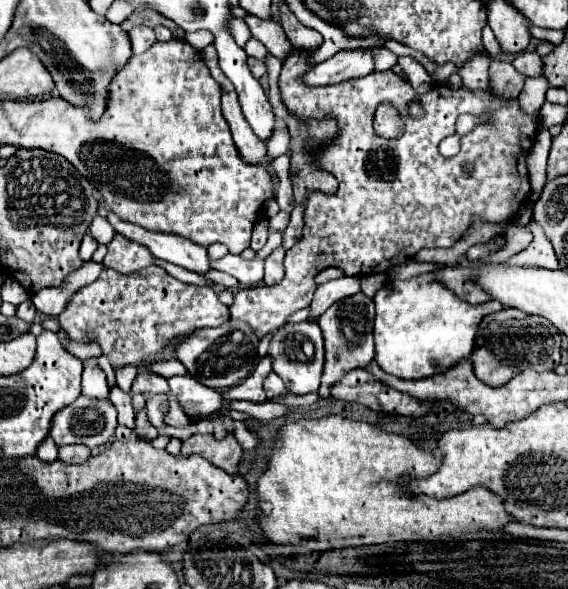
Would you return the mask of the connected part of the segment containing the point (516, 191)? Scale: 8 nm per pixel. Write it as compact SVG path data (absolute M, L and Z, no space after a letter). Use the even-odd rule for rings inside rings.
M292 50L280 74L280 96L284 106L290 114L294 114L300 122L308 120L324 120L334 118L338 122L338 134L322 148L316 148L314 162L320 170L330 172L340 182L338 192L328 195L324 192L310 192L304 202L304 234L300 242L286 252L284 258L284 280L276 286L256 286L244 288L234 296L234 304L230 306L230 316L234 320L248 322L254 332L262 338L276 328L280 328L288 318L302 308L308 308L316 290L316 274L326 268L340 268L344 276L366 276L372 272L386 272L390 266L402 264L416 256L422 248L452 248L462 234L468 230L472 216L478 214L488 222L504 222L510 220L518 208L522 206L524 198L530 194L530 178L526 168L526 158L532 148L532 142L538 132L538 116L528 116L518 108L518 100L504 102L486 94L484 90L468 90L458 88L452 90L444 84L434 84L430 92L416 94L408 82L398 78L392 70L386 72L372 72L370 76L348 80L334 86L306 86L302 82L302 74L312 70L308 58L314 50ZM388 100L394 108L400 110L402 118L406 120L406 130L400 138L384 140L374 134L374 112L380 102ZM418 102L424 108L424 118L412 118L408 114L408 104ZM482 112L490 114L490 122L478 124L472 132L460 138L460 154L454 158L444 158L438 152L438 144L442 138L456 134L456 118L460 114L480 116ZM464 162L474 164L474 174L466 176L462 170Z

